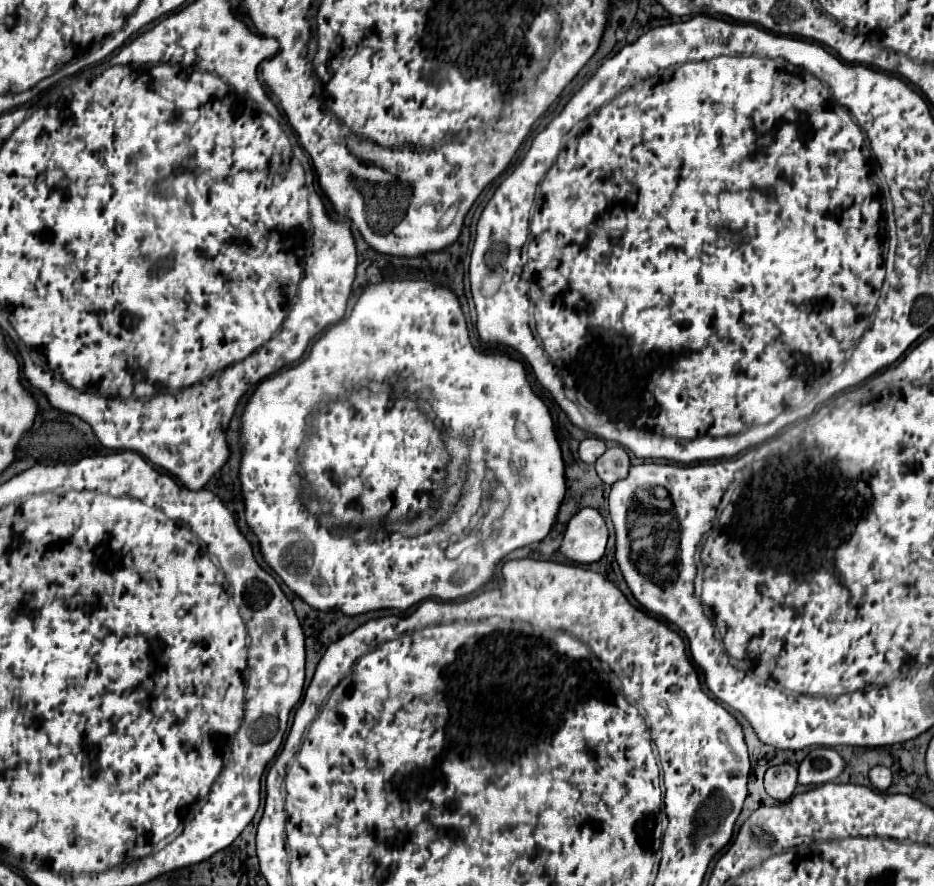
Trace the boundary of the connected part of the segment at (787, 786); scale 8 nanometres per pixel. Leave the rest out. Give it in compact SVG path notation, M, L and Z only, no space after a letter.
M788 763L784 765L776 765L776 767L770 767L766 771L766 777L764 777L764 787L766 787L766 793L776 799L776 801L786 801L792 797L794 789L796 789L796 769Z

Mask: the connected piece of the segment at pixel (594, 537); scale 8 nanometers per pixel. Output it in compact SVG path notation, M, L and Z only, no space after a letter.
M580 509L566 525L560 553L576 563L588 565L602 559L608 541L608 529L596 509Z

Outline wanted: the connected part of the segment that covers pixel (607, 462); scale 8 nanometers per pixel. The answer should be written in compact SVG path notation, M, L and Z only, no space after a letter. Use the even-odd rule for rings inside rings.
M608 447L604 451L604 455L598 457L598 461L596 461L596 473L608 485L626 477L628 467L630 467L630 459L622 447Z

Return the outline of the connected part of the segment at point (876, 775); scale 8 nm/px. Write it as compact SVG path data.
M874 767L870 771L870 781L872 781L872 785L876 789L886 791L890 787L890 783L892 783L892 771L888 767Z

